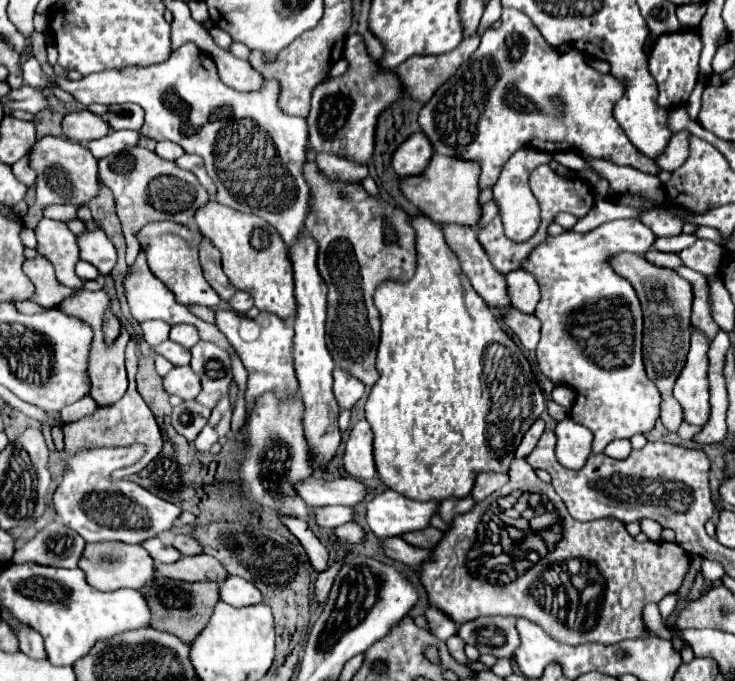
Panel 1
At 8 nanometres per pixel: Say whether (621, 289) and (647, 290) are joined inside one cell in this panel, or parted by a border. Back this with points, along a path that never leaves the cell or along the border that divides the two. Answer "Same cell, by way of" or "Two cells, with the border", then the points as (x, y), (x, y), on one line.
Two cells, with the border (643, 255), (623, 251), (619, 254), (609, 255), (607, 263), (616, 274), (619, 274), (632, 284), (638, 295), (643, 312), (642, 354), (645, 370)

